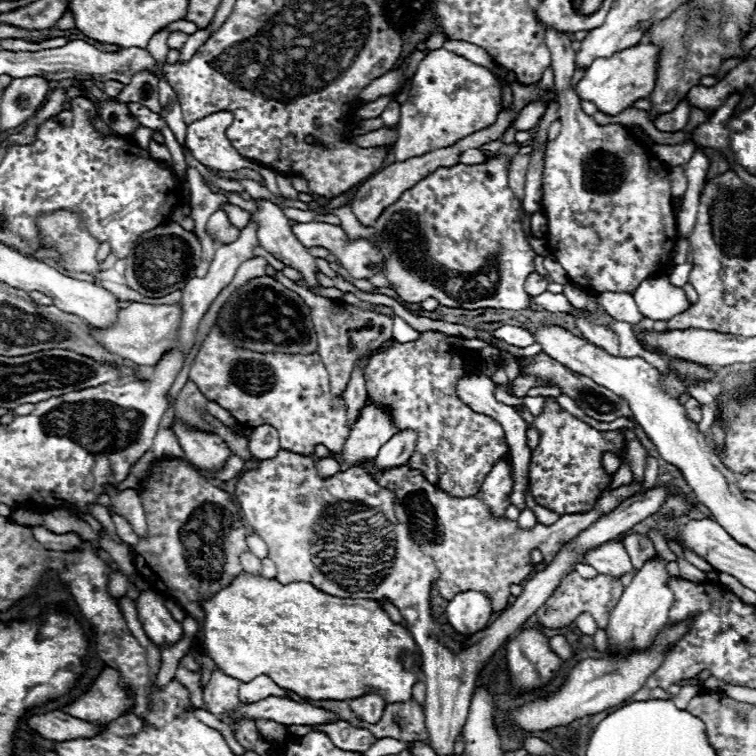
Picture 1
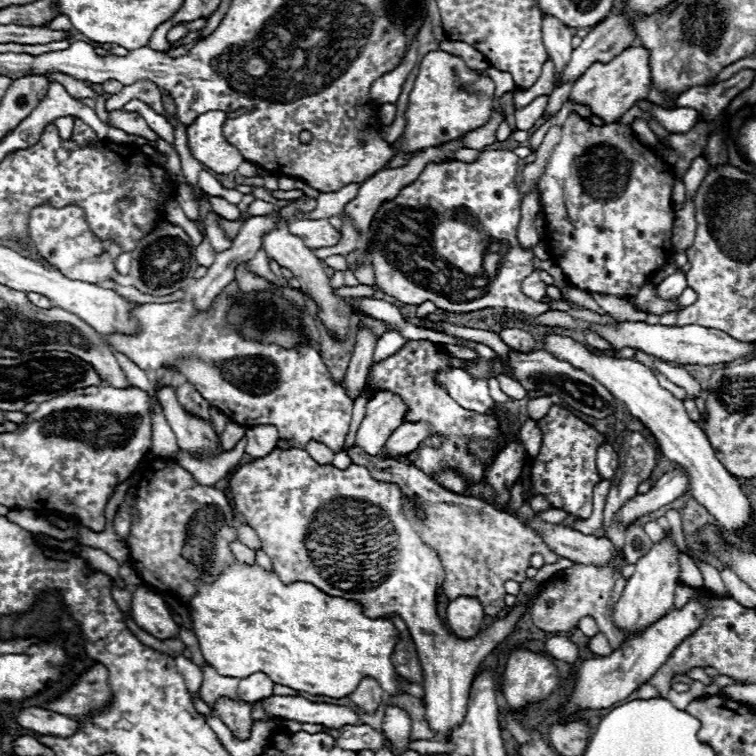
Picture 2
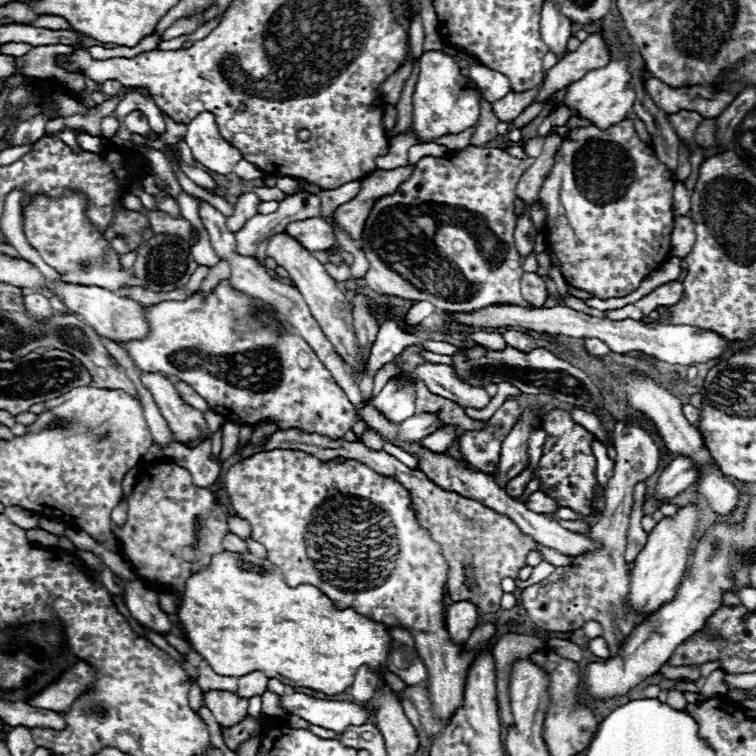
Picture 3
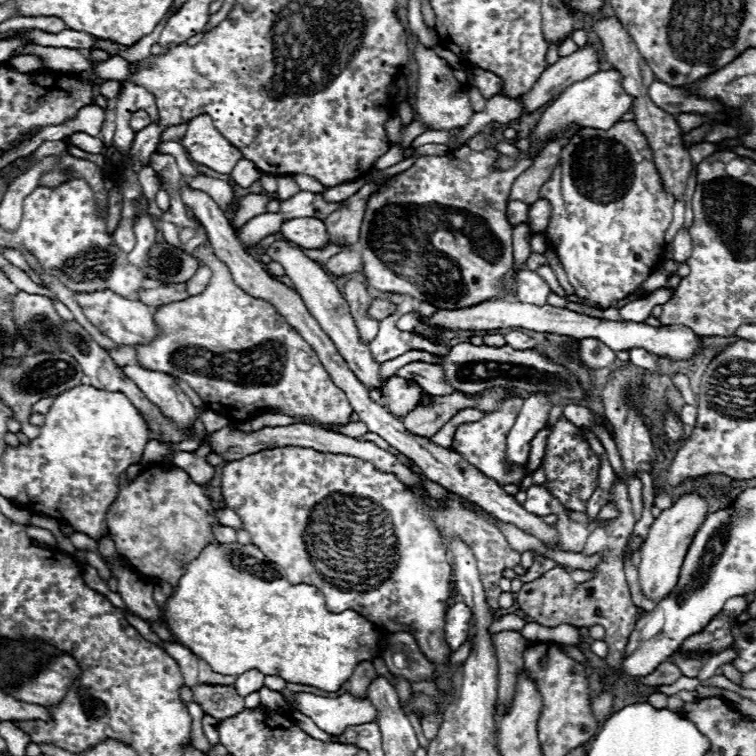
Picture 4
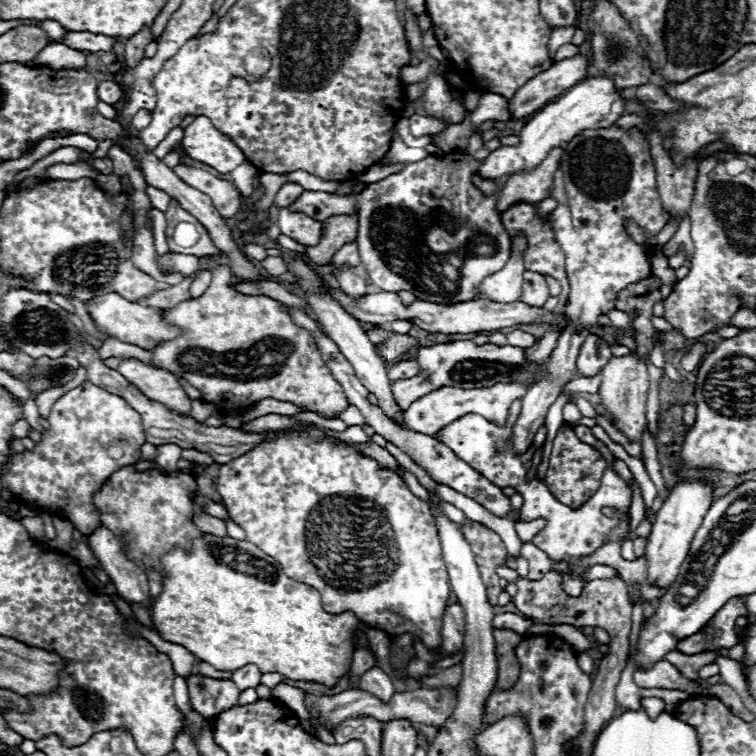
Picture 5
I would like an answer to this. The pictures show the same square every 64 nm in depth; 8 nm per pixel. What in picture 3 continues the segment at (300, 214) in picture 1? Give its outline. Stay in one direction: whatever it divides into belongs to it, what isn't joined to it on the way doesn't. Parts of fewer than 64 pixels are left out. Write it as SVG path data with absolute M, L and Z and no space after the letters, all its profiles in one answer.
M348 182L340 188L334 188L334 190L322 190L318 196L321 200L321 213L323 217L330 218L332 212L350 202L356 194L360 192L360 182Z

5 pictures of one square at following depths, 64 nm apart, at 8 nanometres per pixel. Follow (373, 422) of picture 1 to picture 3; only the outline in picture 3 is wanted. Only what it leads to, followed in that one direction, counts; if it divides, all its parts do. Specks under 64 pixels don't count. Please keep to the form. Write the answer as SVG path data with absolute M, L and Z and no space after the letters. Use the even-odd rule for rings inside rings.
M390 380L378 396L370 398L370 404L384 414L384 418L400 424L414 414L414 390L398 386L394 380ZM366 426L366 432L362 434L362 438L360 438L360 442L364 442L370 450L382 450L382 446L384 446L384 436L382 434L378 434L376 430L372 430L372 428L368 428Z

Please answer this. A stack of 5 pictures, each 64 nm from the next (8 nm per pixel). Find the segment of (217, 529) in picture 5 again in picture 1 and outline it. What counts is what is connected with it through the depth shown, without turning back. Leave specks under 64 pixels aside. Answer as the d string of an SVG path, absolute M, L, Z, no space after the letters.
M244 552L244 556L240 556L240 562L244 566L244 570L248 574L254 574L254 576L262 576L262 562L260 558L256 558L252 552Z

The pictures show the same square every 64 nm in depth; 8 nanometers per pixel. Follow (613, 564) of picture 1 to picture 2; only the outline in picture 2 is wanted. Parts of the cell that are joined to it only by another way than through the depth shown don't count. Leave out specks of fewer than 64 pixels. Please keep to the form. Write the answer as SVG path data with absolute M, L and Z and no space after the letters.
M536 516L526 526L542 530L544 540L548 540L548 546L558 556L568 558L572 562L598 566L598 564L608 564L616 556L614 544L608 538L594 538L594 536L586 536L576 530L566 530L566 528L542 522Z

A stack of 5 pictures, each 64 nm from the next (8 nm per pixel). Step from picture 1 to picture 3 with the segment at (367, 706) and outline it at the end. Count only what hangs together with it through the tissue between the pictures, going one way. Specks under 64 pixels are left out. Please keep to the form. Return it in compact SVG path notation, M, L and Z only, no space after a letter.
M362 666L358 672L356 672L356 680L350 688L350 694L356 702L362 702L362 704L370 704L374 700L374 694L378 692L382 680L370 672L366 666Z

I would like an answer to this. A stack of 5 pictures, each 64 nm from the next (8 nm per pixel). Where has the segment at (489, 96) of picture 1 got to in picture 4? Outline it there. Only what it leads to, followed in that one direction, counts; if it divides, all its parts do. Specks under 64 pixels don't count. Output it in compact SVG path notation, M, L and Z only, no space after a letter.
M414 44L414 58L418 62L418 84L414 92L414 112L416 118L430 126L432 130L452 130L452 128L464 128L474 110L470 106L470 96L464 90L464 86L454 78L454 72L450 64L440 58L432 48L424 48L420 44Z

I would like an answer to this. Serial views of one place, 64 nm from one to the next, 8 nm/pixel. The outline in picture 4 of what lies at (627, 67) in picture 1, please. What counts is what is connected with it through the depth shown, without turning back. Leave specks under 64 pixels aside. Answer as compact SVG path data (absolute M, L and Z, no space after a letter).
M616 68L600 70L580 82L570 84L554 102L550 102L548 108L544 110L538 126L534 128L534 134L530 136L530 140L542 140L550 132L564 128L570 122L576 122L582 128L608 130L616 122L620 122L620 118L630 110L630 106L632 106L632 96L622 88L622 74Z

